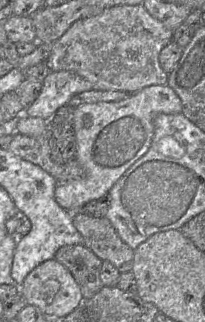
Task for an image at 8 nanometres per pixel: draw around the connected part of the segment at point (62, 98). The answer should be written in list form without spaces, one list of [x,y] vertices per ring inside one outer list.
[[[70,71],[50,72],[43,82],[38,98],[23,113],[48,121],[62,106],[79,93],[92,90],[92,84]]]

